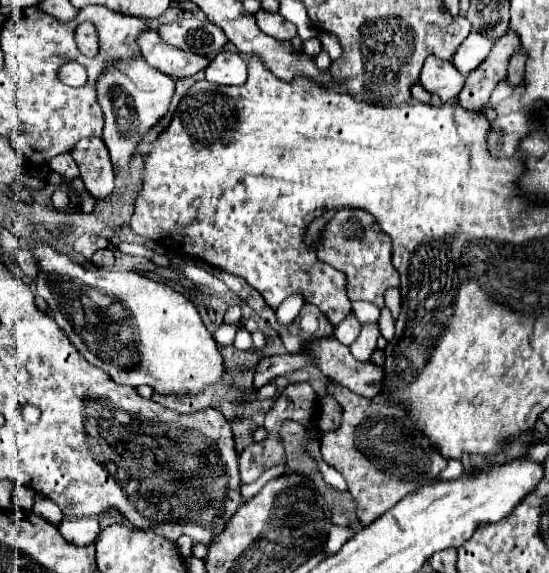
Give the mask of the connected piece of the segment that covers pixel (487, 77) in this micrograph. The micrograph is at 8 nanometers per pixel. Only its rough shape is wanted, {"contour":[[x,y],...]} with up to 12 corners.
{"contour":[[510,30],[492,46],[486,62],[466,76],[456,104],[482,112],[494,86],[504,80],[518,48]]}

